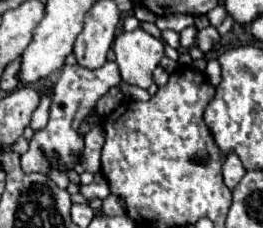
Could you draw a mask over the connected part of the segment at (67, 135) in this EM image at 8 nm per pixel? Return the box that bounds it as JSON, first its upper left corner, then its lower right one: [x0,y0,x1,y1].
[21,61,121,173]

